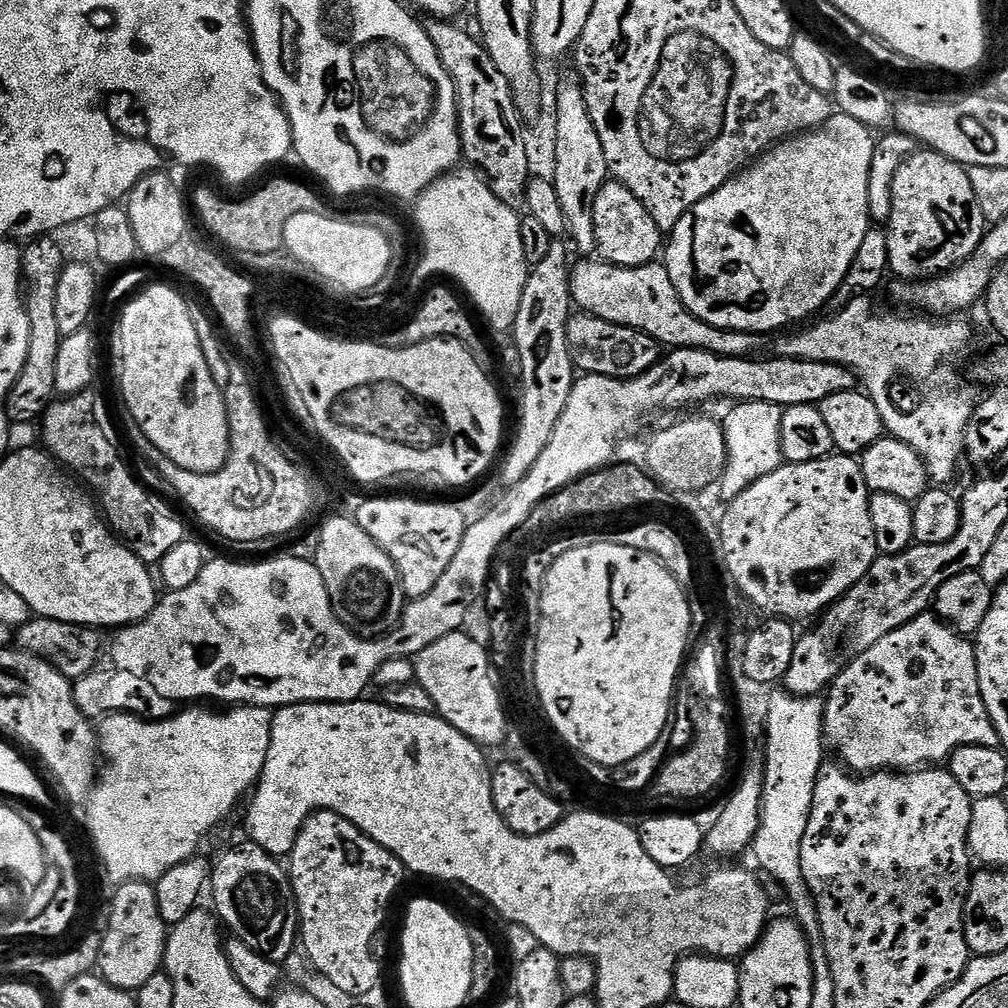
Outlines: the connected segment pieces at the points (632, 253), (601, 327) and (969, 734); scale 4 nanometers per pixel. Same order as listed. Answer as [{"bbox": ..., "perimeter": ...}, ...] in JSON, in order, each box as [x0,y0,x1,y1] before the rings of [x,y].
[{"bbox":[594,179,662,268],"perimeter":[[[609,179],[602,190],[598,190],[598,198],[594,200],[594,234],[594,248],[595,251],[600,251],[599,259],[616,264],[619,268],[637,268],[651,264],[662,252],[662,233],[654,218],[650,218],[646,206],[642,206],[642,202],[634,198],[630,190],[613,179]]]},{"bbox":[565,314,662,380],"perimeter":[[[572,314],[569,317],[565,338],[573,368],[577,373],[589,376],[629,380],[650,370],[650,366],[657,364],[662,355],[662,345],[654,337],[636,328],[627,328],[587,314]]]},{"bbox":[824,614,1000,774],"perimeter":[[[925,614],[906,622],[906,626],[898,626],[898,630],[853,655],[841,667],[824,700],[824,739],[831,751],[833,748],[844,759],[843,767],[856,774],[940,766],[954,750],[966,746],[1000,748],[998,730],[994,730],[978,686],[975,643],[960,636],[935,614]]]}]

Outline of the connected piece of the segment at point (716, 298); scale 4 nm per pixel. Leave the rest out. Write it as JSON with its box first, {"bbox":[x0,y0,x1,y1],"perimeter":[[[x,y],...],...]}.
{"bbox":[662,114,877,334],"perimeter":[[[833,114],[824,124],[810,132],[791,137],[763,153],[755,162],[747,168],[736,173],[714,194],[702,198],[694,207],[676,223],[666,240],[666,251],[662,256],[662,263],[668,269],[670,278],[682,298],[682,302],[702,322],[706,322],[715,328],[729,328],[739,332],[767,334],[775,328],[784,328],[795,320],[804,320],[807,316],[815,317],[820,307],[827,305],[831,297],[840,288],[850,270],[851,262],[858,253],[862,240],[870,229],[870,217],[868,214],[868,187],[870,186],[870,166],[874,158],[874,146],[877,137],[873,129],[864,125],[858,118],[852,118],[843,114]]]}

